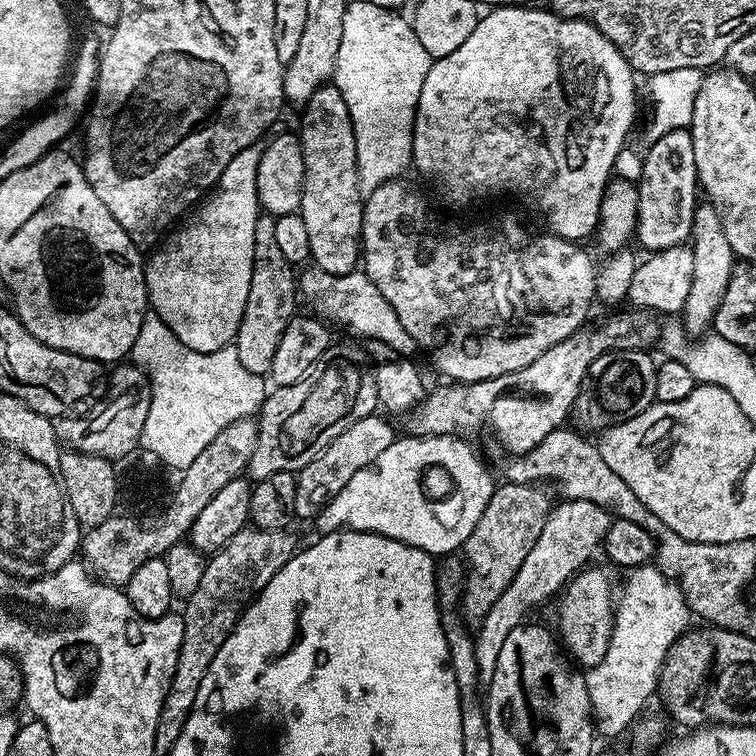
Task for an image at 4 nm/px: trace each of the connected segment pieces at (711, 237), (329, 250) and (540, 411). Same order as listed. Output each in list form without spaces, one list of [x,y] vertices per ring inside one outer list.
[[[697,203],[690,247],[694,254],[694,282],[690,284],[690,295],[686,297],[682,309],[682,323],[689,334],[704,334],[713,327],[716,311],[728,289],[732,270],[738,263],[738,257],[730,246],[730,238],[726,238],[722,218],[710,203]]]
[[[325,86],[310,97],[303,105],[304,117],[300,120],[298,135],[302,142],[302,162],[304,163],[304,193],[300,203],[300,217],[306,222],[306,230],[310,230],[311,263],[326,274],[341,276],[347,272],[355,272],[362,256],[362,237],[360,231],[364,225],[365,197],[360,191],[358,182],[358,166],[356,165],[356,143],[350,110],[346,110],[346,102],[335,86]]]
[[[632,308],[609,318],[597,328],[585,326],[558,342],[530,366],[522,366],[514,374],[502,374],[473,384],[449,383],[449,388],[429,391],[424,399],[407,413],[409,436],[458,436],[472,438],[483,424],[489,424],[496,436],[509,448],[512,456],[524,456],[546,434],[565,427],[572,407],[588,373],[588,367],[607,352],[630,348],[648,350],[659,341],[662,320],[653,309]]]

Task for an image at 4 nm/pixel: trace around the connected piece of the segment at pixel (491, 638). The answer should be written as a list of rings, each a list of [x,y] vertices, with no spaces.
[[[561,499],[553,507],[552,513],[546,518],[546,526],[542,526],[542,534],[538,534],[538,542],[534,542],[534,547],[530,554],[526,554],[522,566],[518,566],[518,574],[514,574],[510,586],[502,590],[498,602],[494,602],[484,619],[479,621],[477,628],[480,629],[475,629],[474,656],[478,658],[478,678],[481,685],[487,686],[494,678],[498,653],[506,643],[506,637],[517,626],[525,623],[531,617],[528,615],[539,604],[546,603],[552,595],[553,599],[564,585],[591,561],[588,559],[603,545],[606,530],[612,525],[612,521],[613,517],[608,509],[594,502]]]

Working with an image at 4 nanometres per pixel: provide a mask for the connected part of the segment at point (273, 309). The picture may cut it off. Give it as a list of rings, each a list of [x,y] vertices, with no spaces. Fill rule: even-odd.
[[[262,214],[254,226],[254,266],[250,274],[250,294],[246,294],[246,310],[242,310],[242,322],[234,341],[238,358],[242,358],[246,370],[259,376],[264,376],[270,370],[274,362],[274,350],[278,350],[278,342],[282,342],[282,330],[286,330],[298,312],[298,276],[293,264],[286,262],[282,249],[278,247],[278,237],[274,235],[275,221],[275,216]]]

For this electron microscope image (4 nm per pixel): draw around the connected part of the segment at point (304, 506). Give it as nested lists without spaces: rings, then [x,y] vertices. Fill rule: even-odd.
[[[380,414],[358,418],[358,422],[342,430],[342,434],[338,434],[338,438],[334,438],[334,442],[330,442],[330,446],[326,446],[326,450],[322,450],[322,454],[314,458],[314,462],[300,469],[296,476],[297,521],[311,521],[332,496],[338,494],[338,490],[342,490],[342,486],[346,486],[346,482],[350,482],[354,474],[358,474],[358,470],[368,468],[370,462],[374,462],[374,458],[378,458],[378,454],[382,454],[382,450],[386,450],[386,446],[392,444],[394,433],[383,418],[385,419]]]

